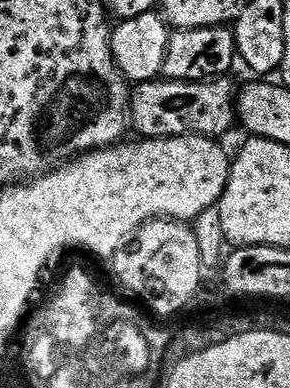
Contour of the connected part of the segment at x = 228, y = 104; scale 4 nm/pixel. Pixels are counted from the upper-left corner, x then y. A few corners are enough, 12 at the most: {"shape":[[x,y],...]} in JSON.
{"shape":[[230,78],[133,85],[130,124],[151,140],[222,135]]}

